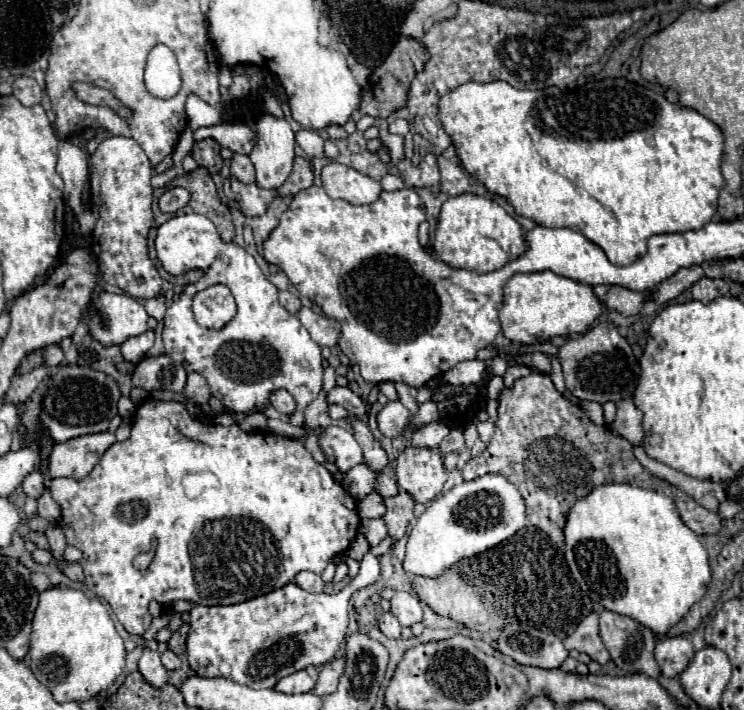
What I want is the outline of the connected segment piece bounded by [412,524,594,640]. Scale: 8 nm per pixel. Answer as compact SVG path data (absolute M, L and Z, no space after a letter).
M526 524L504 544L498 544L496 548L472 560L462 560L460 564L452 566L448 572L444 572L444 576L440 576L440 580L428 580L416 576L412 580L412 588L416 590L420 600L424 600L436 614L448 616L470 630L488 632L488 634L500 632L502 626L506 626L516 618L520 624L536 626L542 632L552 632L564 640L576 630L576 626L586 618L586 614L594 610L594 602L580 590L576 580L572 578L572 572L564 560L562 550L532 524Z

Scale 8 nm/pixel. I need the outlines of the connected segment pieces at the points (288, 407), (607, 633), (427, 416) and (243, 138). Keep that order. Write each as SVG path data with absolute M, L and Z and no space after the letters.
M284 390L272 392L270 404L272 404L280 414L286 414L286 416L290 416L290 414L296 412L296 400L294 400L288 392L284 392Z
M602 610L600 612L600 638L604 642L604 646L610 652L612 662L624 672L624 674L634 674L634 672L642 672L648 674L650 678L658 678L660 676L660 668L654 660L654 632L646 626L642 626L640 622L622 616L622 614L614 614L610 610Z
M428 400L428 402L424 402L424 404L418 406L418 412L412 416L410 428L426 426L426 424L430 424L430 422L436 422L438 418L440 418L440 414L438 414L438 406L436 406L432 400Z
M218 124L210 128L198 128L194 132L194 140L216 140L222 148L230 148L238 154L248 154L252 150L252 144L256 136L252 136L252 130L246 124Z

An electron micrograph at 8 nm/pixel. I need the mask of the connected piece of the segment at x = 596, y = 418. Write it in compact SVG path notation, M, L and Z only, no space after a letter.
M580 402L580 406L584 408L584 412L588 412L588 418L594 424L598 424L598 426L604 424L604 410L602 410L600 404L596 404L596 402Z

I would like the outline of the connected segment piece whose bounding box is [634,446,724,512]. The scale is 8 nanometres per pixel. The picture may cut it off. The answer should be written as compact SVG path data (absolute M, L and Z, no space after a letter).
M634 446L634 454L646 470L650 470L660 480L666 480L672 486L686 492L688 496L692 496L702 508L716 512L720 502L724 500L724 482L708 482L708 480L690 478L690 476L686 476L686 474L682 474L682 472L678 472L666 464L660 464L660 462L648 458L640 446Z

